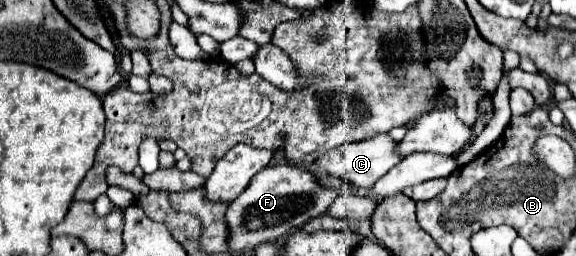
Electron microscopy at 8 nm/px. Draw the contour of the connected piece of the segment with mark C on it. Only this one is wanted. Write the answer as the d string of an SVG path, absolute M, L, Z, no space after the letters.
M375 134L367 140L341 144L339 148L329 150L317 160L321 172L327 172L331 176L341 176L355 188L373 188L373 184L399 162L401 162L401 156L397 154L397 142L389 134Z

